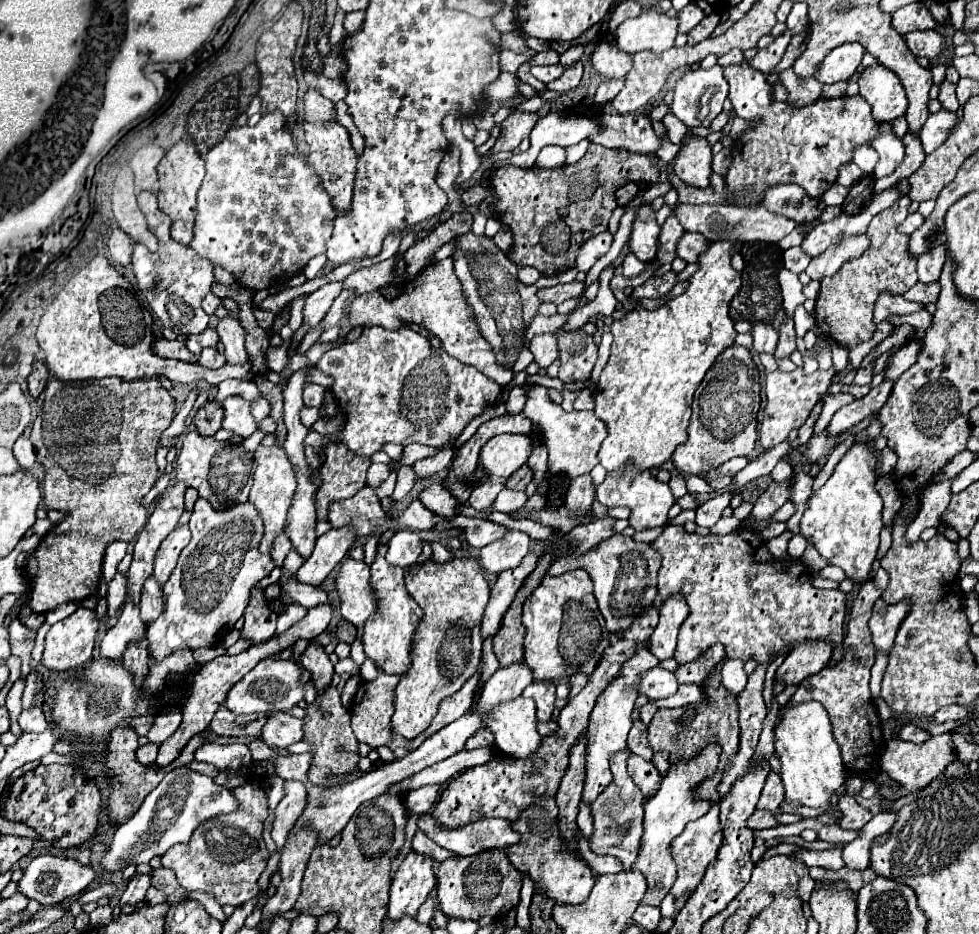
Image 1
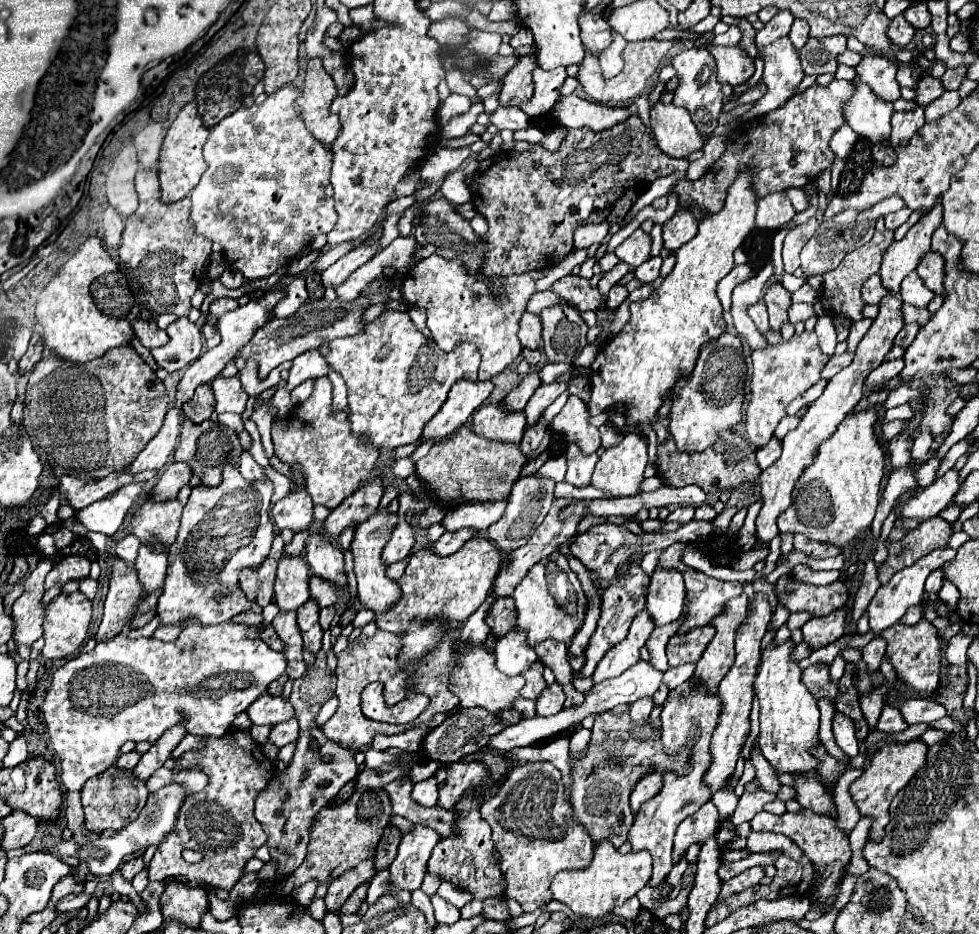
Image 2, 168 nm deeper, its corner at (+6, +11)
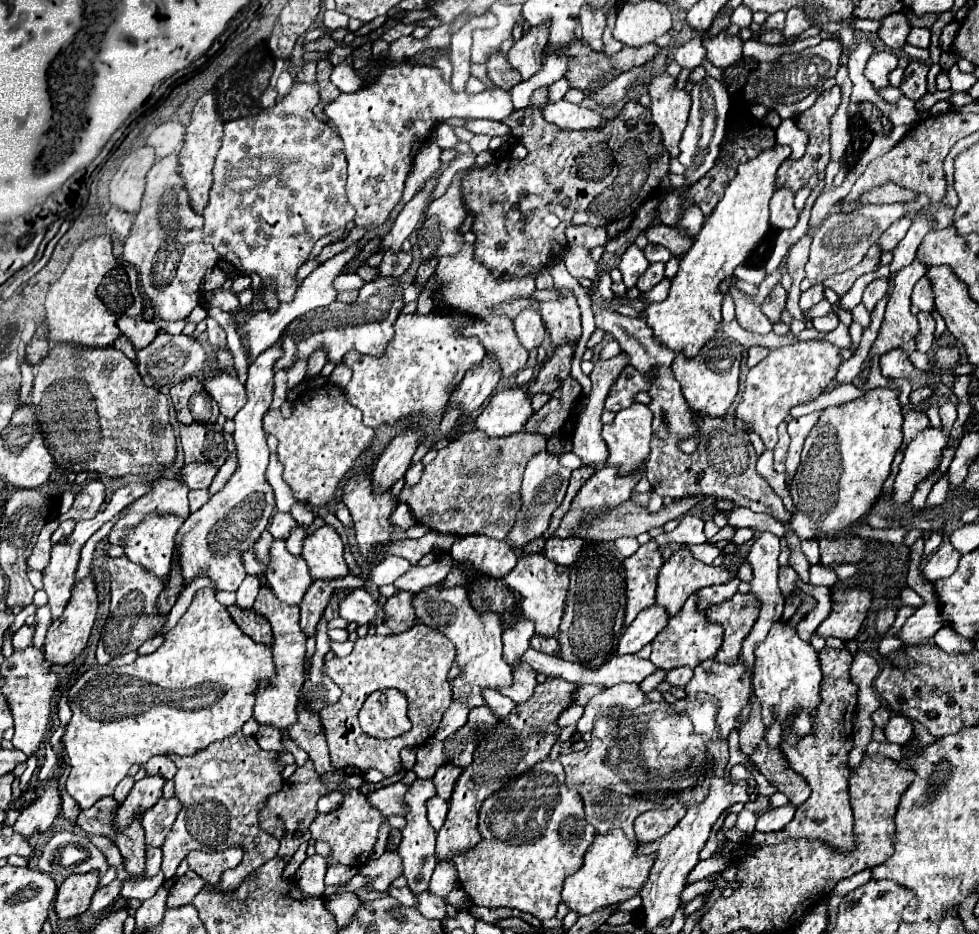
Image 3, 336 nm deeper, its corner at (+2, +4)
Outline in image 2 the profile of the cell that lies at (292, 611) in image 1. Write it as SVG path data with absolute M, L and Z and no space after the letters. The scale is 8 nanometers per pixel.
M282 557L274 583L274 597L280 611L296 611L308 597L308 563L302 557Z

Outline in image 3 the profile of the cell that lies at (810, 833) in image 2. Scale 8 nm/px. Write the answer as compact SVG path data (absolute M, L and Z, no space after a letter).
M822 648L820 652L820 662L822 662L822 686L820 686L820 704L818 708L812 712L814 716L814 728L810 734L800 736L796 732L782 732L782 742L780 748L788 758L788 764L794 772L798 772L800 776L804 776L804 780L808 782L812 794L810 798L798 806L794 820L778 830L778 832L754 832L750 836L750 844L752 846L772 846L782 842L786 836L794 836L794 838L820 838L832 846L836 846L840 852L850 852L854 848L854 820L852 820L852 808L850 808L850 800L848 800L848 776L850 776L850 768L848 768L848 752L852 750L852 720L854 720L854 710L856 710L856 694L858 688L852 684L850 676L848 676L848 668L852 662L852 654L842 648L842 650L834 650L834 648Z

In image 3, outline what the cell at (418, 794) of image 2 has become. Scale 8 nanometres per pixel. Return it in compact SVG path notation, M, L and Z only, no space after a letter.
M434 796L434 800L428 800L428 822L434 830L440 830L448 812L448 802L440 796Z

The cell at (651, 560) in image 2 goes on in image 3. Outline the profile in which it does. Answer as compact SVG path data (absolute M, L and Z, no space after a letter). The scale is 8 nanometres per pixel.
M682 516L680 518L680 524L674 532L666 532L666 534L660 534L656 536L656 542L662 546L662 557L666 562L672 555L672 551L668 551L670 544L706 544L708 538L704 536L704 520L698 518L698 516Z

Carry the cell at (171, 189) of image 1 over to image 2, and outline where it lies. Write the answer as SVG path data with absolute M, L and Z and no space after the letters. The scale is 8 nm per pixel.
M188 103L170 125L160 149L158 177L160 177L160 199L164 203L172 203L186 197L192 191L192 187L200 181L200 175L206 171L206 163L202 159L202 145L206 137L208 137L208 129L202 125L196 105Z

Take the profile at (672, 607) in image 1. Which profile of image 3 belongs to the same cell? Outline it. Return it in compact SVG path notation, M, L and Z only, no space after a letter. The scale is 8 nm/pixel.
M680 546L678 550L672 552L672 556L664 562L664 566L660 568L660 574L658 574L658 588L656 588L656 604L664 606L668 610L670 616L676 616L676 612L680 612L680 608L684 606L684 600L700 590L702 586L714 586L714 584L724 584L732 578L732 572L722 568L722 566L708 566L708 564L702 564L700 560L696 560L692 556L692 552L686 548L686 546Z

